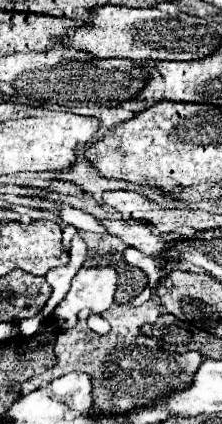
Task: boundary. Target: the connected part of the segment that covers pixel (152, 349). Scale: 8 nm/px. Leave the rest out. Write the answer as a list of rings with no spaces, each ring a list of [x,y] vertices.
[[[153,300],[145,302],[139,308],[133,308],[131,304],[113,304],[107,312],[105,312],[105,320],[109,320],[109,324],[113,326],[111,332],[107,336],[97,336],[87,328],[85,320],[79,320],[75,328],[71,328],[69,332],[61,332],[55,340],[55,366],[49,368],[47,372],[29,378],[23,386],[21,386],[21,394],[29,394],[37,388],[43,388],[45,384],[49,384],[51,380],[55,380],[57,376],[63,376],[67,372],[93,372],[93,384],[97,388],[97,404],[105,404],[105,400],[113,400],[117,406],[121,408],[131,408],[133,404],[141,404],[141,400],[153,400],[153,396],[161,396],[161,392],[173,392],[173,388],[185,388],[185,384],[189,384],[189,380],[193,378],[193,372],[197,372],[201,360],[205,360],[205,356],[201,356],[199,352],[183,352],[183,354],[165,354],[157,342],[149,336],[141,334],[143,324],[151,324],[155,322],[159,316],[159,308]]]

